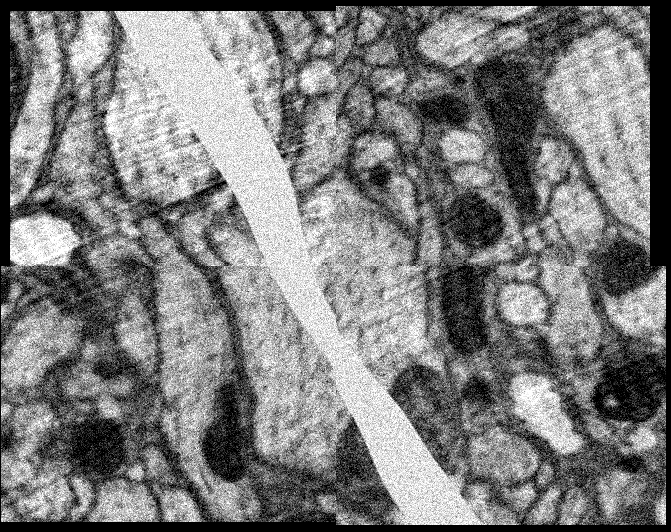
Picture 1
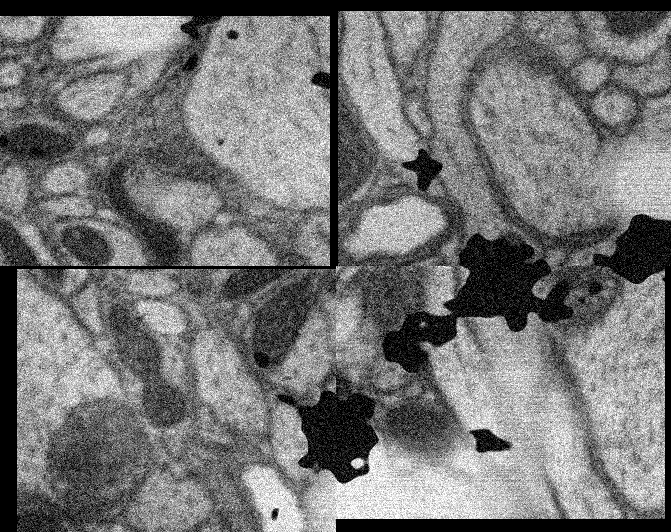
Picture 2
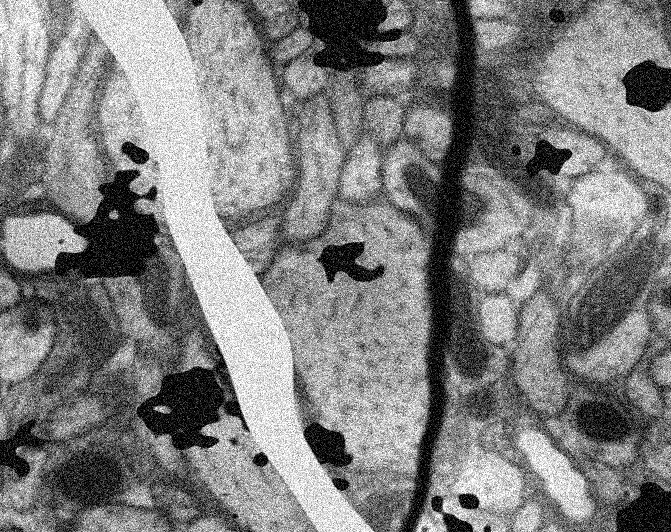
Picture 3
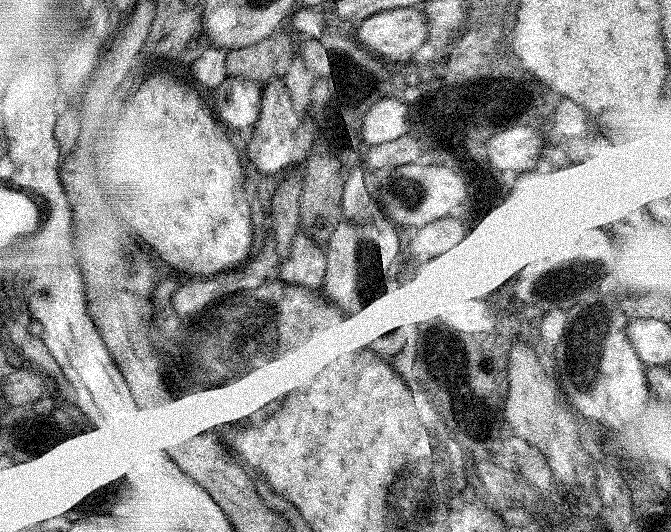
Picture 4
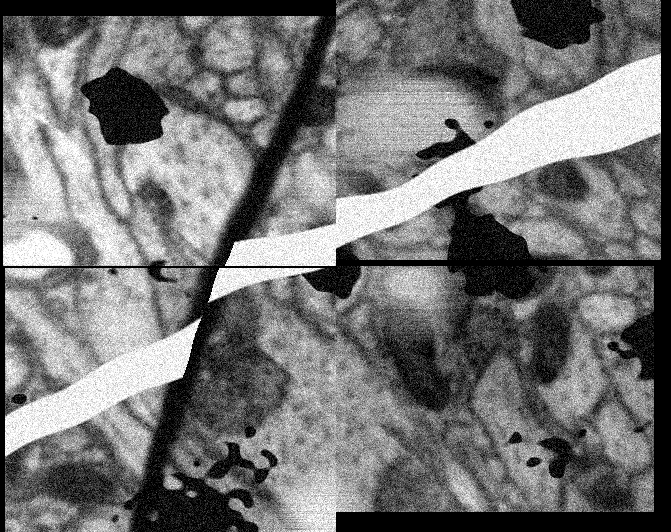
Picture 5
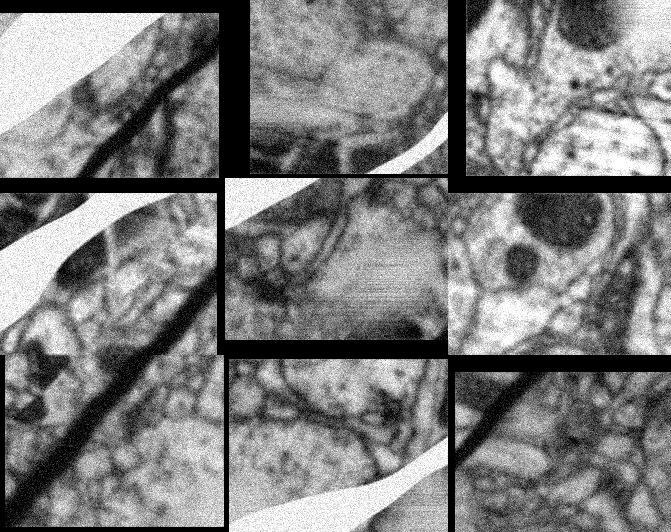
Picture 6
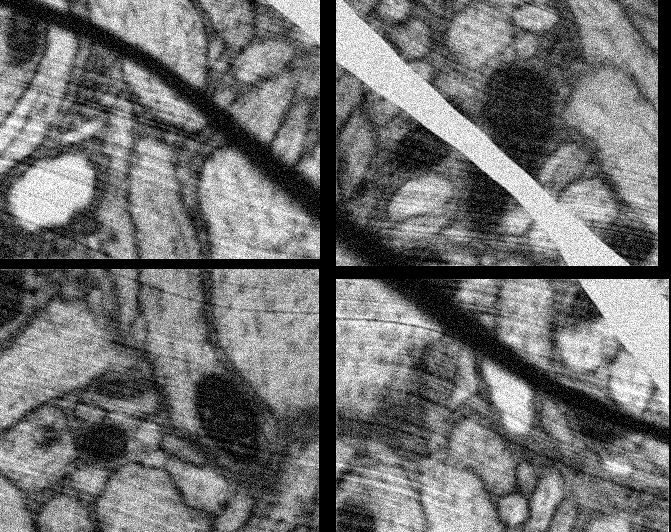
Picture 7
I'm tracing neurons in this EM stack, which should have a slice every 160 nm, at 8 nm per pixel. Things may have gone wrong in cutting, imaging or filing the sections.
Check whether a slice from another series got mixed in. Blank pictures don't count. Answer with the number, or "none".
6

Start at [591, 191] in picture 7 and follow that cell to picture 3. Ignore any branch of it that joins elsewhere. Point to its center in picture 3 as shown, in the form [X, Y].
[608, 212]

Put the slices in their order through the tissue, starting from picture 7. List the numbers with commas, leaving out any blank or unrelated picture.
7, 1, 3, 2, 4, 5

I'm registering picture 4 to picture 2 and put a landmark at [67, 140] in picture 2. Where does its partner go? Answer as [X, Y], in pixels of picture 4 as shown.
[393, 74]

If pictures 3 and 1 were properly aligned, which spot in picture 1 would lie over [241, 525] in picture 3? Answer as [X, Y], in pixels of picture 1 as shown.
[199, 517]

